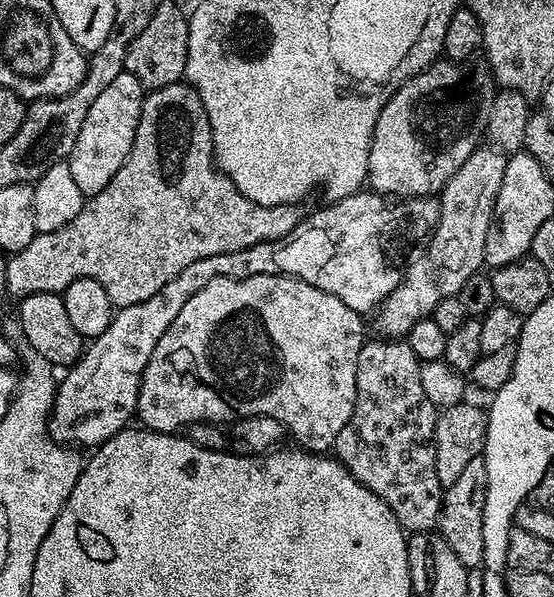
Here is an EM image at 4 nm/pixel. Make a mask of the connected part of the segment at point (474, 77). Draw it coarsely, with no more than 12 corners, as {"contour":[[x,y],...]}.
{"contour":[[484,62],[432,63],[375,121],[367,183],[436,196],[477,150]]}

